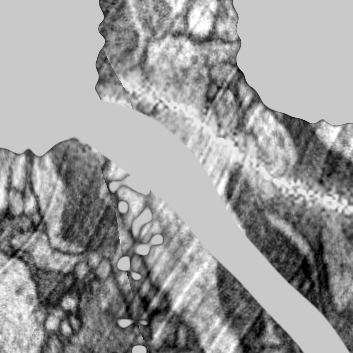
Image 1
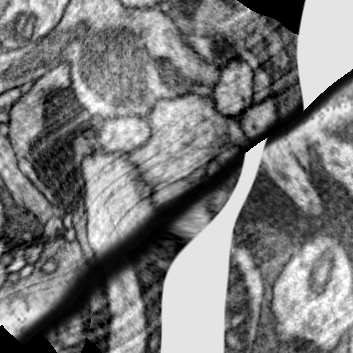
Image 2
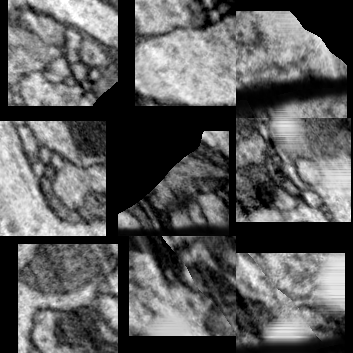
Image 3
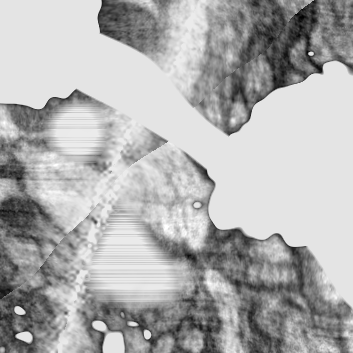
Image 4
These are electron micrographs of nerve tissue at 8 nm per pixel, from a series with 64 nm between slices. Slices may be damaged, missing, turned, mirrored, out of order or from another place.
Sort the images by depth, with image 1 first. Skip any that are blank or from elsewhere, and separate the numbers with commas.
1, 2, 3, 4

